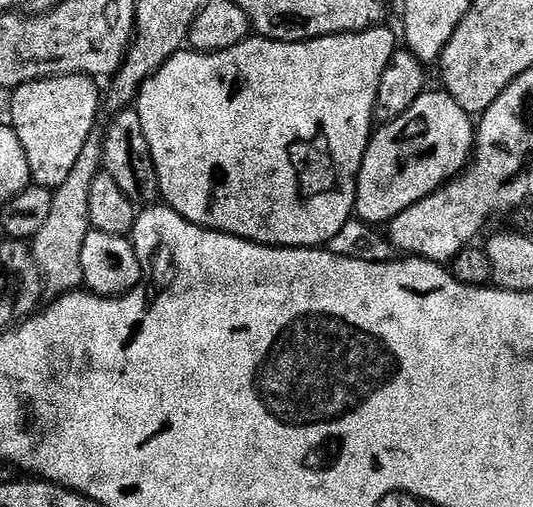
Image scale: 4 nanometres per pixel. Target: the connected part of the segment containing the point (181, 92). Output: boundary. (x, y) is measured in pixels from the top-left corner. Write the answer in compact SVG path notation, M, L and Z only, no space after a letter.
M380 24L356 34L334 34L308 42L274 42L268 38L248 36L241 44L216 54L200 54L198 50L184 48L172 56L152 78L143 82L137 99L141 128L145 128L145 140L149 140L149 152L157 168L162 201L185 216L185 220L206 230L220 230L222 234L232 234L262 246L323 248L330 244L333 236L337 236L337 232L341 232L355 214L359 174L363 170L365 152L373 142L377 84L381 84L385 64L389 64L389 56L393 56L397 48L394 32L385 27Z

